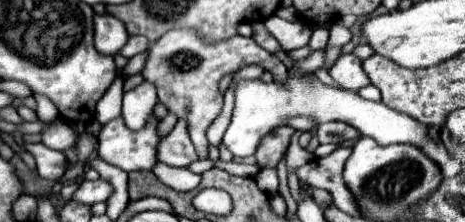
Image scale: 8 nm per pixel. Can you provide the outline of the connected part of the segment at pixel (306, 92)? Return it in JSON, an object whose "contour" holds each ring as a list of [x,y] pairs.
{"contour":[[[288,73],[288,85],[278,87],[278,83],[262,83],[260,79],[254,81],[240,81],[236,87],[236,107],[232,113],[232,121],[228,125],[228,131],[224,133],[226,147],[234,153],[234,157],[250,157],[254,155],[260,139],[270,133],[274,127],[284,125],[288,117],[294,115],[310,115],[318,123],[328,121],[342,121],[350,123],[358,129],[358,133],[372,137],[380,145],[392,145],[392,143],[410,143],[416,147],[424,147],[426,139],[430,139],[432,127],[426,127],[418,123],[416,119],[410,119],[410,115],[402,115],[384,103],[374,103],[362,99],[354,91],[334,89],[320,81],[304,81],[306,73]]]}

